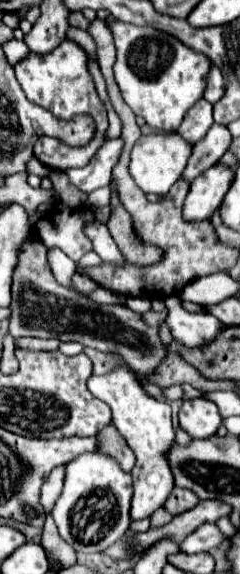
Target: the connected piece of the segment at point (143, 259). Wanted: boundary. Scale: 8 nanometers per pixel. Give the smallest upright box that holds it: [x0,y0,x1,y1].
[107,191,163,267]

